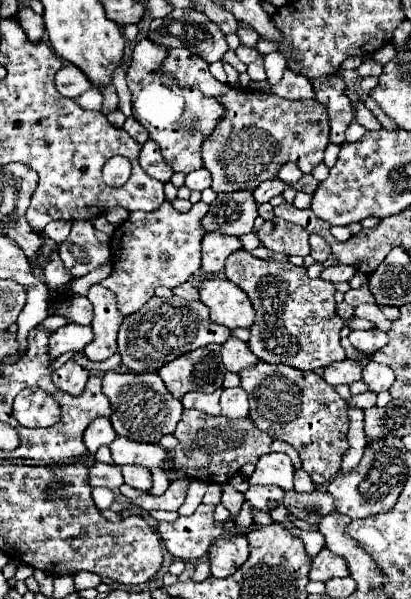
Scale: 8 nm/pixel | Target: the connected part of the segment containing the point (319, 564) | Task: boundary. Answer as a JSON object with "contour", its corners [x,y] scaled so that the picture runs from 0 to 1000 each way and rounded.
{"contour":[[[788,913],[764,930],[749,967],[754,970],[798,970],[808,963],[847,963],[847,947],[837,943],[837,937],[827,937],[827,930],[818,930],[808,920],[798,920]]]}

